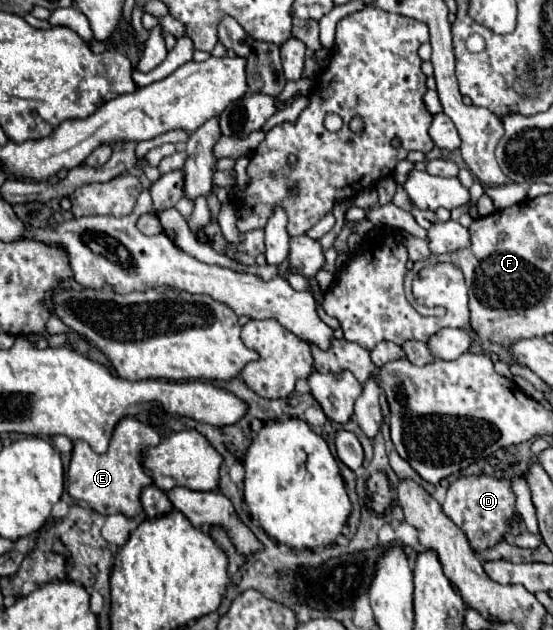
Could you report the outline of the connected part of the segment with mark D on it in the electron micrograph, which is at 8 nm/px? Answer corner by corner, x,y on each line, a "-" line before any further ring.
461,476
447,488
447,498
443,502
445,514
467,534
471,548
479,554
489,546
501,542
507,534
519,536
523,532
523,520
517,516
515,492
511,488
511,478
497,476

